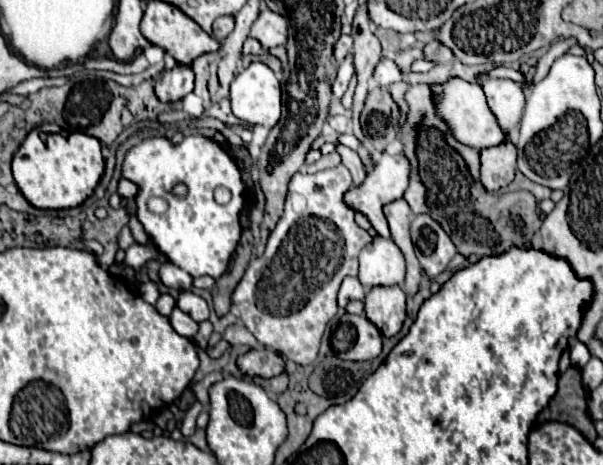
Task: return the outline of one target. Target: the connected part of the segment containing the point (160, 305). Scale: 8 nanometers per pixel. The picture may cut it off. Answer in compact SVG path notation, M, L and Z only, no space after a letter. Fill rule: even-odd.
M160 294L158 302L156 302L156 310L158 310L160 314L170 316L170 312L174 310L174 306L176 306L176 300L174 300L170 294Z

